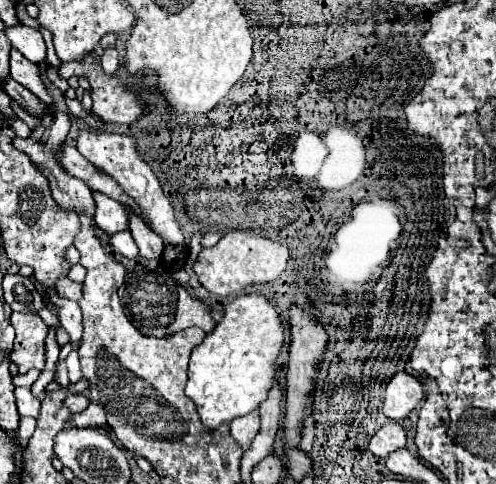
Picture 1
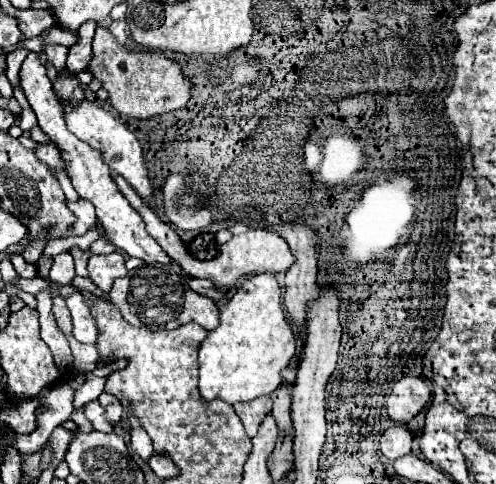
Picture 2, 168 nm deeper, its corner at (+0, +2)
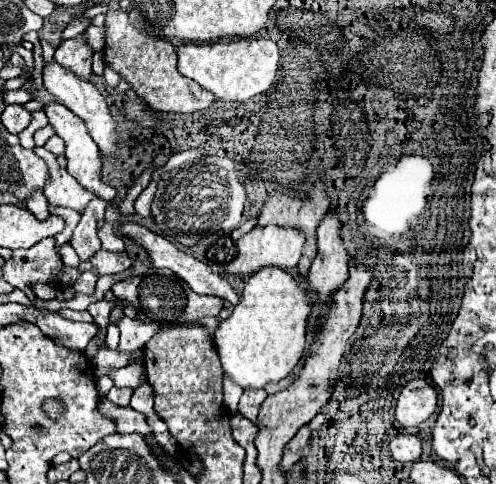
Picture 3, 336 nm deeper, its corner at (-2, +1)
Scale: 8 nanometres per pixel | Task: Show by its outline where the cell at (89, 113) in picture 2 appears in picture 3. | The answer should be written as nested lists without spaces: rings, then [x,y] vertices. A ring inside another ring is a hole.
[[[51,61],[51,63],[43,63],[43,85],[67,109],[71,109],[79,119],[83,119],[83,123],[87,125],[89,135],[99,145],[99,149],[101,149],[103,155],[107,155],[107,157],[115,155],[115,151],[119,149],[119,145],[117,145],[117,133],[115,133],[115,121],[109,115],[109,109],[107,109],[107,103],[105,103],[103,95],[97,91],[97,87],[93,83],[89,83],[85,79],[79,79],[73,71],[65,69],[57,61]]]

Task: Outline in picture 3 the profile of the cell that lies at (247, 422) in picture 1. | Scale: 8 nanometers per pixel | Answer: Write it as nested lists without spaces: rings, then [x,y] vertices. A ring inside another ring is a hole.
[[[245,389],[241,395],[241,401],[239,401],[239,413],[243,417],[247,417],[249,421],[257,423],[257,413],[259,413],[259,407],[265,401],[265,397],[267,397],[265,389]]]

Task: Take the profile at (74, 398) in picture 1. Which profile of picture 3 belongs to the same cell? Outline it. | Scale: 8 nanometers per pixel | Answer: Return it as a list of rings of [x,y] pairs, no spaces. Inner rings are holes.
[[[109,399],[99,401],[99,411],[105,413],[107,417],[113,417],[117,423],[117,433],[141,433],[141,435],[151,435],[151,427],[147,425],[147,419],[143,413],[135,411],[133,407],[119,407],[111,403]]]

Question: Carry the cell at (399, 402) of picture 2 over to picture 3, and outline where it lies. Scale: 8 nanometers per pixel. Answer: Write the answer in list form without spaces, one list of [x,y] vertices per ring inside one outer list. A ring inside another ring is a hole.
[[[425,379],[409,381],[397,401],[397,421],[403,427],[413,427],[427,421],[437,409],[437,391]]]

